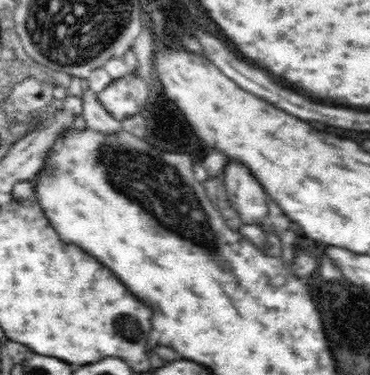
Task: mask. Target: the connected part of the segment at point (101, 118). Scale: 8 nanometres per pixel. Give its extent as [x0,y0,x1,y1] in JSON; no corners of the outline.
[79,88,123,133]

